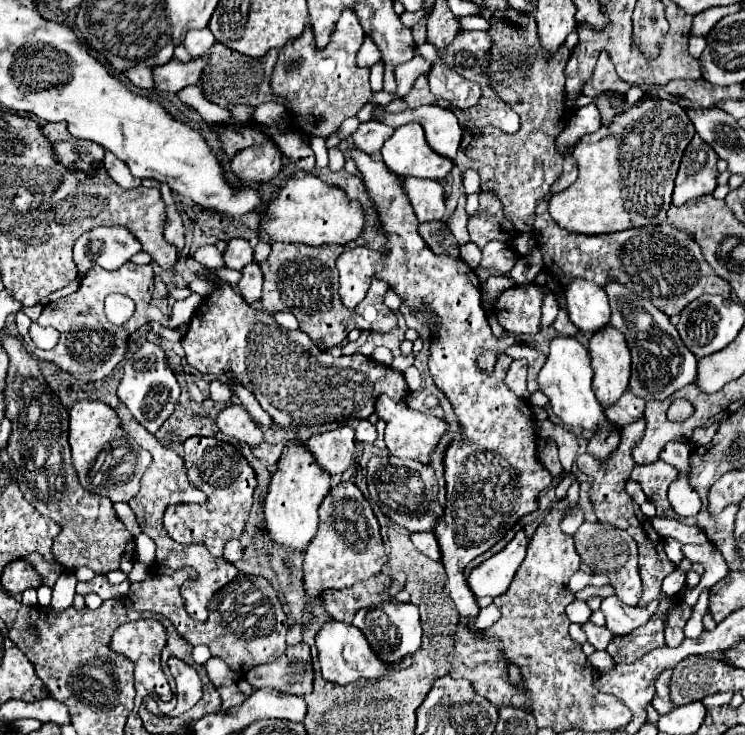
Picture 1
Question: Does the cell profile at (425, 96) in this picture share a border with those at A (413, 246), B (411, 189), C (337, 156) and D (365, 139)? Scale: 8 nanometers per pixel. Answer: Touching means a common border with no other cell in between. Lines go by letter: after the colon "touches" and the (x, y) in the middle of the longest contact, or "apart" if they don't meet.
A: apart
B: apart
C: apart
D: apart

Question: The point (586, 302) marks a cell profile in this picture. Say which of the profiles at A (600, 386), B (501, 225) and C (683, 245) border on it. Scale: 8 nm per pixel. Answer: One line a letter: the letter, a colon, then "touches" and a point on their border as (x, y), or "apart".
A: touches (601, 329)
B: apart
C: touches (586, 279)

